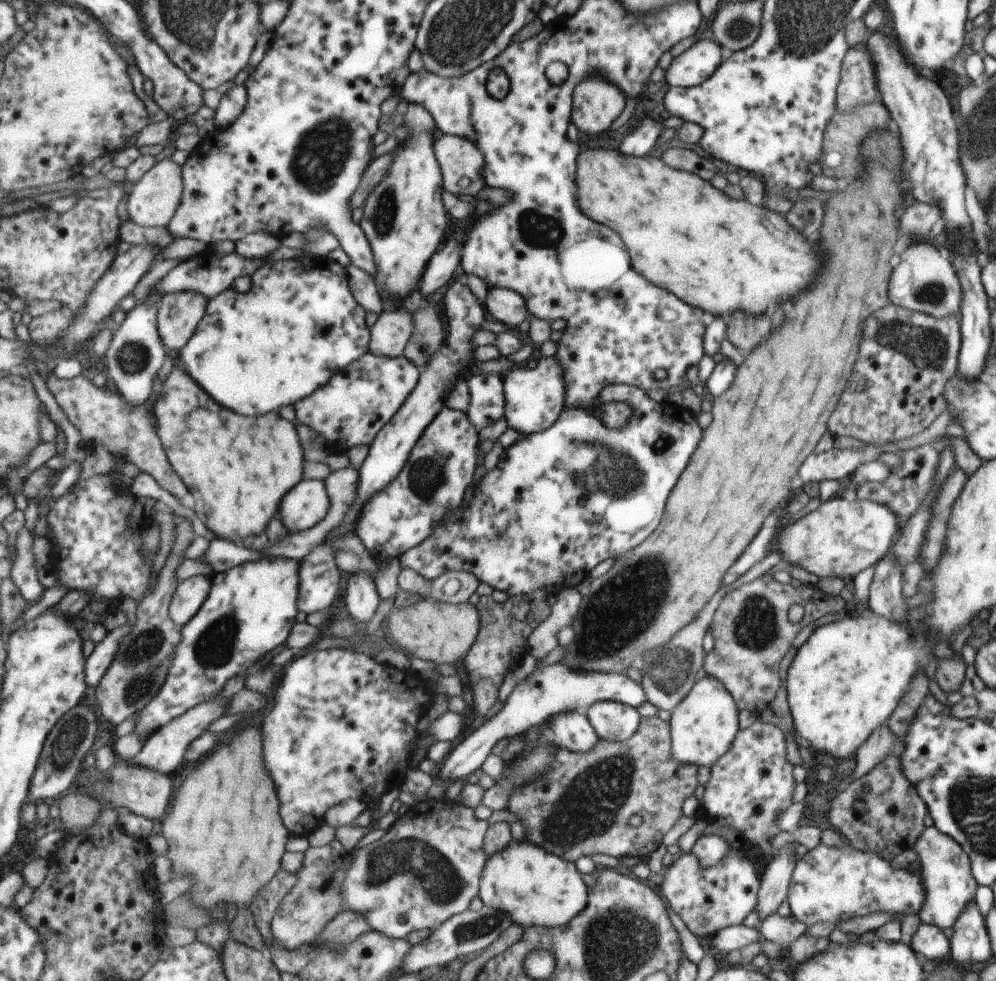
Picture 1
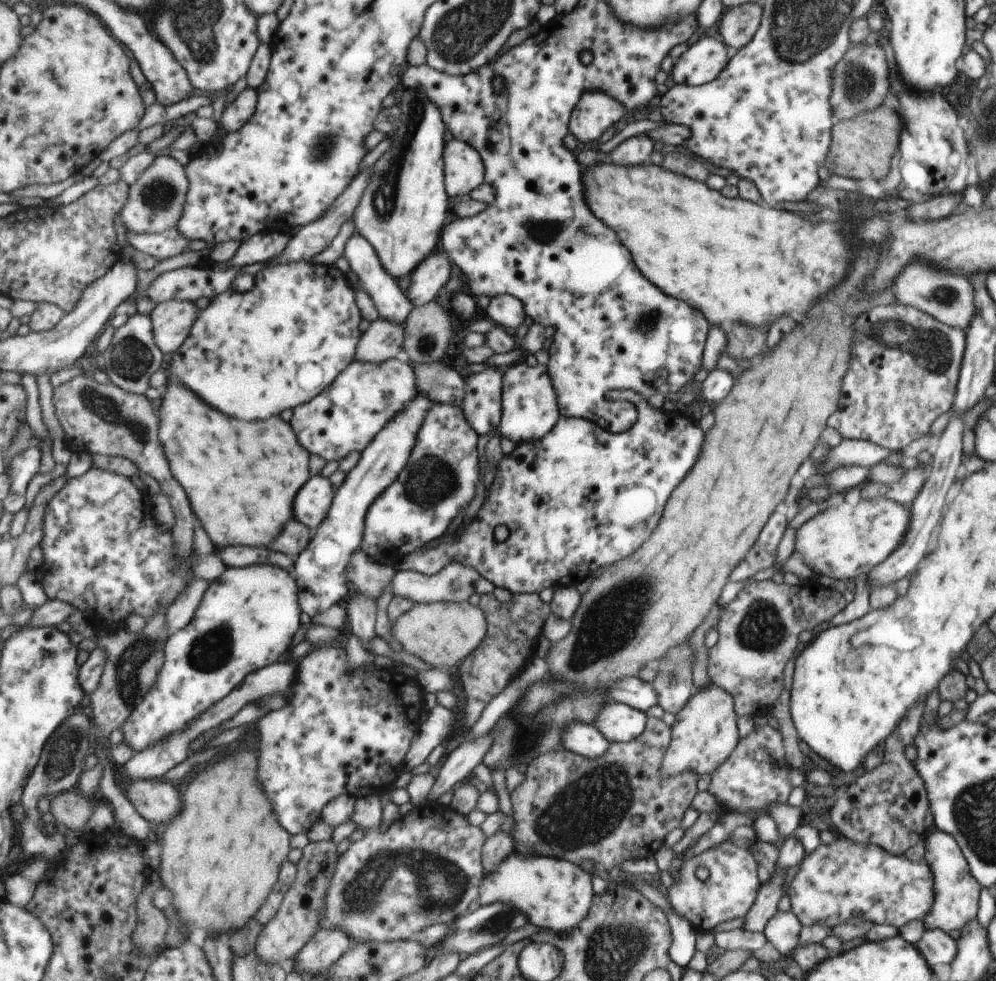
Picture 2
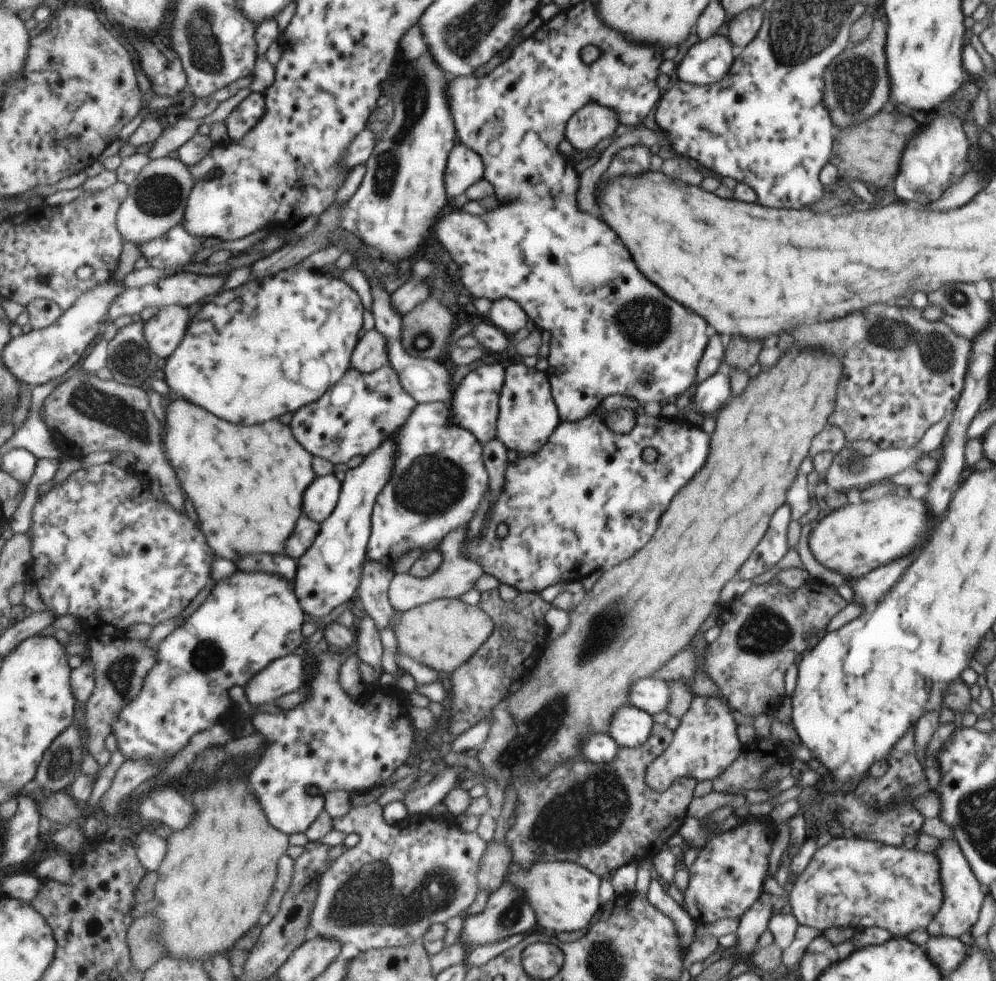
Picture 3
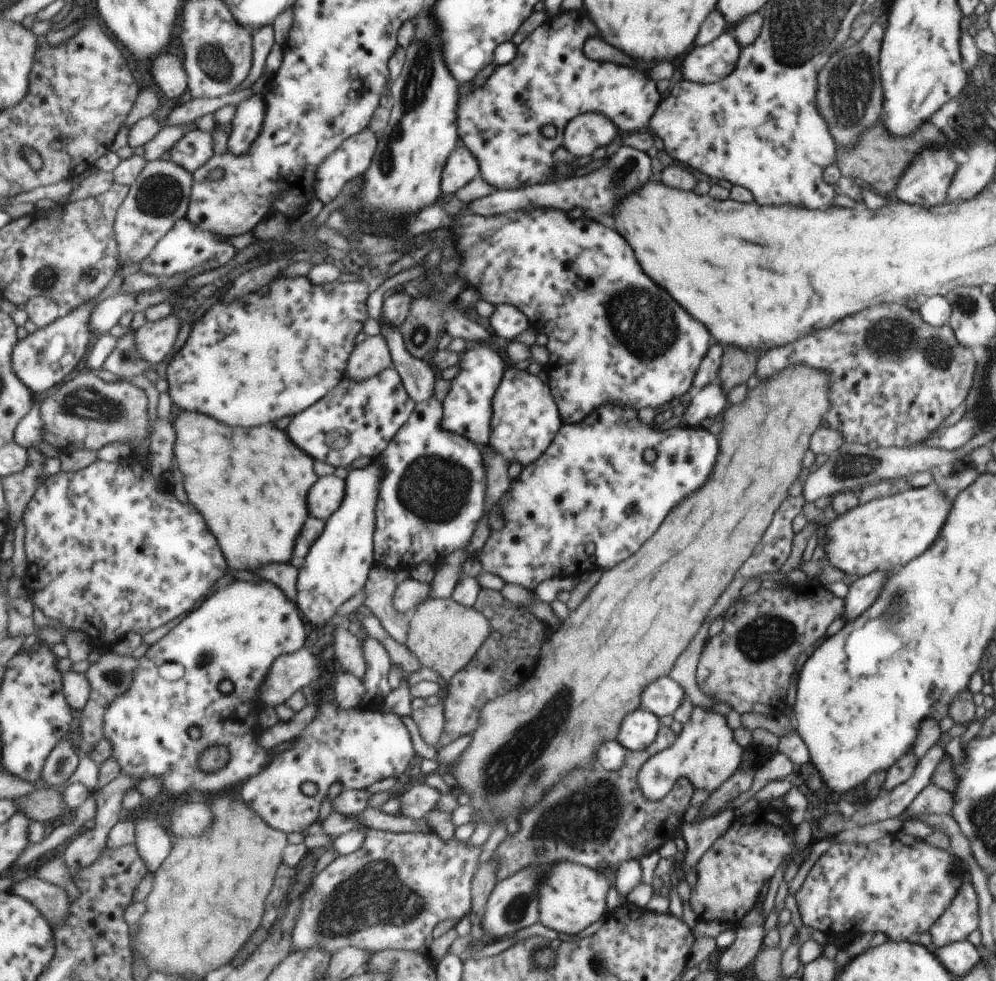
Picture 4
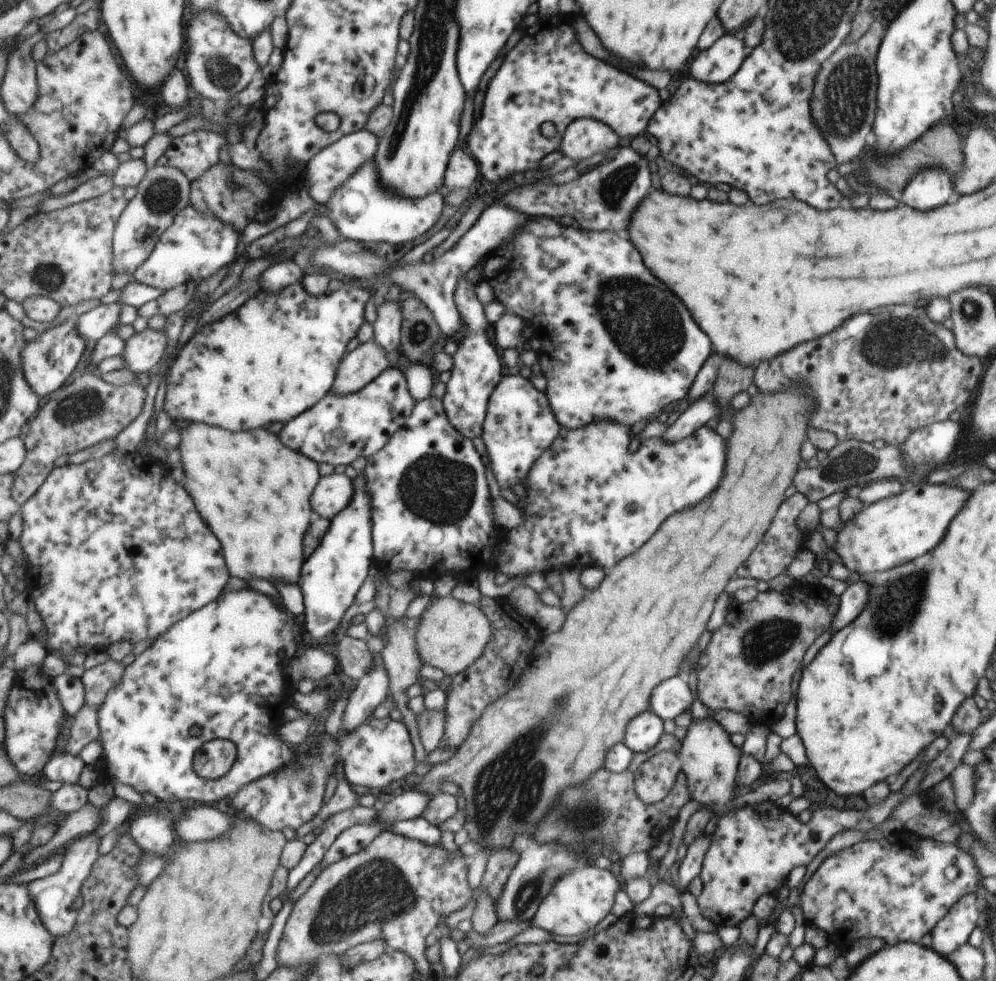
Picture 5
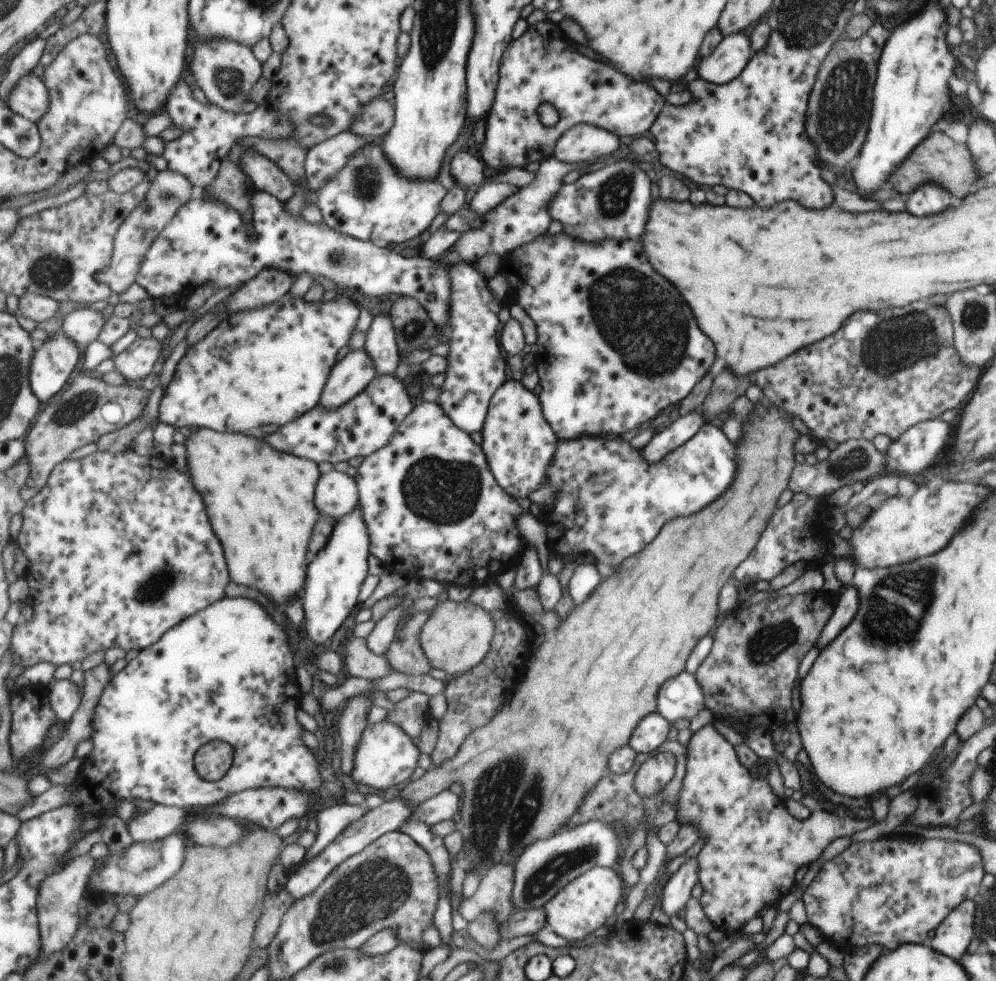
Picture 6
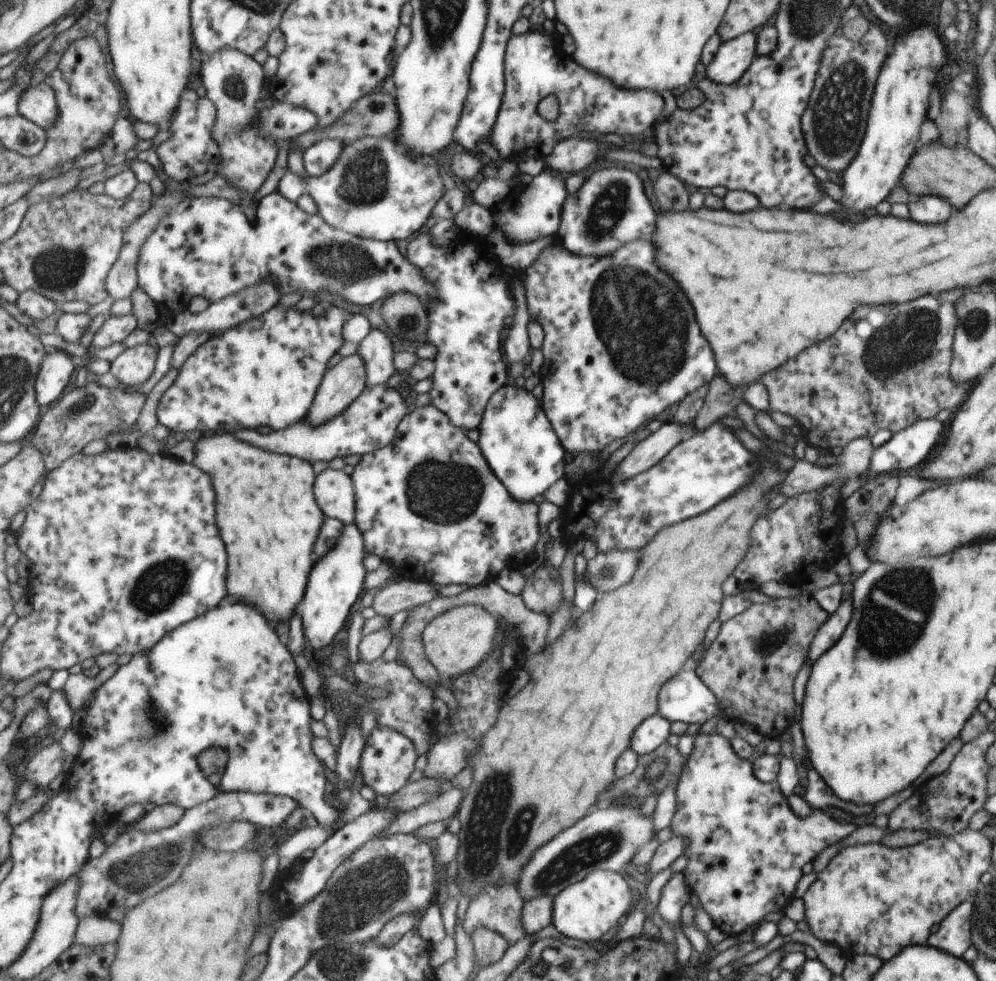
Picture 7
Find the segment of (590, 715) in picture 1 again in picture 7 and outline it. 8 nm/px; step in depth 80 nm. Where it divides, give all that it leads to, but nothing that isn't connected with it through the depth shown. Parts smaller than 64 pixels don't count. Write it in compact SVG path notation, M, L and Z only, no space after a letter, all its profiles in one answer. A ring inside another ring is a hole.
M658 713L649 716L636 729L629 748L637 757L651 754L665 744L670 735L671 724Z

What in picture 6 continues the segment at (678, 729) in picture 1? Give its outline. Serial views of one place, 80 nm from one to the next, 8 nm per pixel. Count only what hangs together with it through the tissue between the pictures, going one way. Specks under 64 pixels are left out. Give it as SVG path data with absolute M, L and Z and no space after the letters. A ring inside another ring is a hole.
M712 723L692 734L674 817L677 826L689 824L705 840L695 858L702 890L697 900L711 925L722 933L737 930L761 906L771 906L767 902L777 902L791 888L795 870L811 865L831 840L849 837L875 823L874 818L836 816L820 807L807 819L796 820L771 794L765 779L747 774L735 752ZM654 753L637 768L635 776L636 792L640 796L659 794L665 784L673 778L675 769L674 756L671 753Z

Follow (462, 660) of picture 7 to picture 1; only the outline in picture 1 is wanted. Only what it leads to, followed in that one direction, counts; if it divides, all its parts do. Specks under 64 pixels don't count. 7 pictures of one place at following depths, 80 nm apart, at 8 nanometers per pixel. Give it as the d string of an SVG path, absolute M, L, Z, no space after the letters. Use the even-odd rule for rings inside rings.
M424 598L421 602L390 612L387 616L388 632L399 646L421 660L453 665L457 658L467 654L479 632L479 616L471 604L448 604Z

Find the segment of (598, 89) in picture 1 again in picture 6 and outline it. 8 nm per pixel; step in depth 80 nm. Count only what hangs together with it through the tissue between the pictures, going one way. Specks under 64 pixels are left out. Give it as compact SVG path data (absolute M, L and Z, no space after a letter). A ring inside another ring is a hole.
M579 124L571 130L565 130L565 134L560 136L551 155L557 162L563 164L580 162L589 164L599 156L607 156L615 152L619 148L619 142L617 137L601 128Z

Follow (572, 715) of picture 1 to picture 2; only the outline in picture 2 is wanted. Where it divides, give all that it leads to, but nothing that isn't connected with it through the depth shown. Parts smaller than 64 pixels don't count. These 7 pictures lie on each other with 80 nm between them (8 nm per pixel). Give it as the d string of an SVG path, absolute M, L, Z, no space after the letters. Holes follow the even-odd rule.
M577 721L569 723L563 732L564 750L592 759L601 756L608 747L608 740L590 724Z

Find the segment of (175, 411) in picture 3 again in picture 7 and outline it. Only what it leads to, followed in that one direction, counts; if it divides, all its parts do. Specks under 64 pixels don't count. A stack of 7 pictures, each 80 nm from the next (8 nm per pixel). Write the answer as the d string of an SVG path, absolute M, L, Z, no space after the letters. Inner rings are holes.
M213 434L197 441L195 464L213 476L213 486L217 492L217 524L221 528L221 538L229 544L229 592L257 604L261 612L269 616L271 624L287 622L297 614L297 606L306 594L309 572L313 568L313 544L317 542L325 514L321 512L313 488L316 488L317 474L310 461L265 452L257 446L247 446L247 442L235 438L233 434Z

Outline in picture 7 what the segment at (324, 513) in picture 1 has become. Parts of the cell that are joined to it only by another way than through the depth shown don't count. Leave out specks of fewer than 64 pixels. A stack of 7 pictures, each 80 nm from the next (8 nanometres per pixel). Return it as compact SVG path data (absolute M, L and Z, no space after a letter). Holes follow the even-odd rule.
M328 467L317 476L315 492L326 518L341 520L345 525L355 524L357 498L351 475Z

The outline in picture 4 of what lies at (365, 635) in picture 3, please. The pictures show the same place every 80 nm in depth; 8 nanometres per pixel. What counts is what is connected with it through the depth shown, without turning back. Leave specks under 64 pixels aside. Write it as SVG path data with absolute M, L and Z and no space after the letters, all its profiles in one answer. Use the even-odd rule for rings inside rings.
M367 637L364 641L363 650L365 650L368 670L366 676L361 680L365 687L365 694L358 705L359 710L378 706L391 692L389 682L387 682L392 663L389 652L379 640L371 637Z

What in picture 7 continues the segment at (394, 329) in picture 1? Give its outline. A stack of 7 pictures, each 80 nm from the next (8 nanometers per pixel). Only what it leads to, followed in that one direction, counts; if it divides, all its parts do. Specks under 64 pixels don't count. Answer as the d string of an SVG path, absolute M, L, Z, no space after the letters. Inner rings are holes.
M359 354L343 358L329 369L306 417L309 424L321 426L347 411L367 390L367 368Z

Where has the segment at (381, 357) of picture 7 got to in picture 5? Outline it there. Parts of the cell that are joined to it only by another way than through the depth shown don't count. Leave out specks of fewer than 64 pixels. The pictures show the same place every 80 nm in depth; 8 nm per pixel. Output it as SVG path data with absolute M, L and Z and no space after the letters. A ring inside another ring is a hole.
M385 301L378 308L378 320L374 323L375 341L388 350L390 366L398 366L402 342L402 325L404 322L404 309L400 302Z

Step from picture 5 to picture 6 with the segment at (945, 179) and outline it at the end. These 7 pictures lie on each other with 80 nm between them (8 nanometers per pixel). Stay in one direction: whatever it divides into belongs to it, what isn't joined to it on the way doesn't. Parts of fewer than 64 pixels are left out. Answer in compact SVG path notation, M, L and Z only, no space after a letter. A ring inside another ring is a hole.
M925 184L904 197L905 209L913 216L927 216L951 207L949 192L937 184Z

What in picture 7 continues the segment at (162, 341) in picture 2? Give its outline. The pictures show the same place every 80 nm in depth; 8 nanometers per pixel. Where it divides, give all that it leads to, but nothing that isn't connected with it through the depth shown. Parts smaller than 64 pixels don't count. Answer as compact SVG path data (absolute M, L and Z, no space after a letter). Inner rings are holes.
M151 344L129 348L112 363L110 372L119 378L123 388L139 389L153 376L157 353Z

